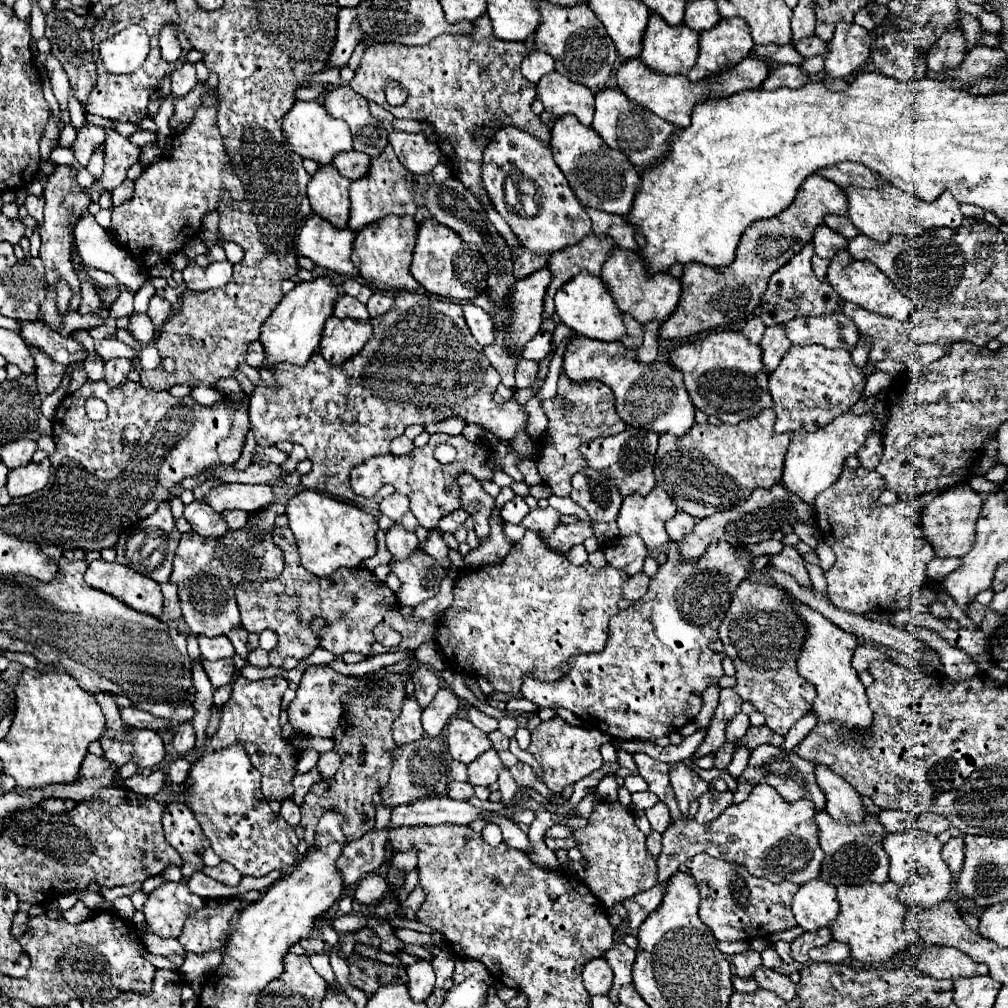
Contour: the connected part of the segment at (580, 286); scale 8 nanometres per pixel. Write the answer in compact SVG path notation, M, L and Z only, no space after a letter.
M580 272L576 274L570 282L566 282L554 296L556 302L556 314L560 320L576 330L578 334L594 340L604 340L604 342L616 342L626 334L626 328L622 324L622 312L614 304L612 296L606 292L602 280L598 276L592 276L590 272Z

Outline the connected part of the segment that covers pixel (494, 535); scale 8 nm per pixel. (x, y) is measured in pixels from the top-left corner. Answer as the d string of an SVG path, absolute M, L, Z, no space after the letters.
M496 512L490 516L490 538L480 546L471 551L470 566L478 567L484 564L494 564L502 560L512 550L512 542L502 532L502 520Z

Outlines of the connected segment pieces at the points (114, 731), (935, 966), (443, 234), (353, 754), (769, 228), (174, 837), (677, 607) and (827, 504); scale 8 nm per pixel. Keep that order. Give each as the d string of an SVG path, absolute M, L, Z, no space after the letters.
M96 694L96 700L98 700L98 704L100 704L100 708L102 708L104 716L106 716L106 732L100 738L106 760L110 760L114 766L122 766L122 764L132 760L140 768L154 768L164 760L164 742L158 736L158 732L152 732L152 730L146 730L146 728L126 726L120 720L118 708L114 708L114 702L110 702L112 700L110 694Z
M946 946L924 948L914 960L914 966L926 976L950 978L950 980L988 974L986 964L976 964L964 952L958 952L956 948L946 948Z
M432 218L422 220L418 226L418 242L412 254L410 272L426 288L426 292L438 294L444 298L472 300L478 294L486 292L488 268L482 256L478 256L474 248L464 244L460 236L456 236L456 232L452 232L448 226Z
M388 672L388 682L380 682L374 688L374 674L366 674L366 692L358 690L348 690L344 696L340 696L344 704L344 718L334 730L334 750L340 754L342 764L334 778L322 780L314 784L314 790L310 790L304 798L302 804L302 820L294 828L296 836L300 838L298 852L306 854L310 846L314 846L314 832L316 832L316 820L326 810L336 810L344 814L346 826L344 834L348 842L362 838L368 830L374 828L376 824L376 808L372 804L374 794L388 784L388 774L390 774L390 750L394 748L394 736L392 736L392 724L400 716L402 702L406 698L402 674L398 672Z
M818 174L808 176L808 180L804 180L804 184L800 186L800 192L796 194L796 200L792 202L792 206L788 206L780 216L758 220L744 232L732 264L728 264L726 268L710 268L698 262L690 262L684 266L684 272L680 278L682 298L674 314L660 324L658 336L668 340L684 338L684 336L698 334L702 330L712 330L724 324L752 318L766 292L768 278L776 270L780 270L806 242L812 240L814 228L822 224L824 214L830 214L830 212L834 214L848 212L848 200L842 188Z
M168 802L162 814L162 826L168 844L182 856L184 878L190 878L202 870L202 854L206 848L210 848L210 844L198 820L192 816L192 810L182 802Z
M670 540L668 544L668 562L664 566L660 566L658 574L650 580L650 588L646 592L646 596L642 598L644 604L634 604L630 606L628 610L620 610L616 616L610 618L610 634L608 634L608 642L604 646L602 652L598 654L588 654L588 656L578 656L578 658L572 658L570 660L570 672L556 680L556 682L538 682L534 680L532 676L524 676L524 682L522 682L522 696L528 698L530 702L534 702L538 708L566 708L570 710L572 714L576 714L578 718L584 720L586 726L594 726L598 728L600 732L612 736L612 738L618 738L618 740L644 740L644 742L654 742L662 736L670 736L672 732L680 730L686 722L690 722L702 708L702 692L710 686L710 684L718 684L718 678L722 676L722 658L726 656L724 654L724 646L722 646L722 640L718 636L718 628L724 620L724 614L728 612L730 608L730 602L732 602L732 592L736 592L736 588L740 586L740 582L744 582L744 578L748 578L750 574L750 566L752 566L752 556L748 552L748 548L744 544L728 544L728 542L716 542L716 544L710 544L706 554L700 558L700 560L688 560L684 562L684 556L680 552L680 546L678 542Z
M844 468L838 482L816 496L816 524L828 534L828 544L836 552L836 564L824 572L828 598L852 614L876 608L884 612L908 610L914 592L924 588L928 580L928 562L936 558L932 546L910 522L910 512L922 512L922 506L916 500L884 506L880 502L884 488L884 478L876 470Z

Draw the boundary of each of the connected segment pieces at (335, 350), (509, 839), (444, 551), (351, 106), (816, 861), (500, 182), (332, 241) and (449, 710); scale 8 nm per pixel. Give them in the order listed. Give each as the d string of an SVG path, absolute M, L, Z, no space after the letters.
M330 316L326 320L318 350L326 362L334 366L344 364L364 348L370 336L372 336L370 322L340 320L336 316Z
M492 818L492 822L496 822L502 830L502 838L508 846L516 848L516 850L524 850L524 852L532 852L530 840L528 836L518 828L518 824L512 824L508 818Z
M438 527L430 530L430 536L428 536L428 540L422 544L422 550L424 550L428 556L432 556L434 560L438 560L444 568L450 568L451 561L448 553L450 548L444 542L440 532L441 529Z
M336 86L326 92L324 108L332 118L344 118L352 130L354 150L368 156L378 156L388 144L388 132L382 122L378 122L368 112L368 102L356 96L350 86Z
M758 784L752 788L750 796L742 804L732 804L728 806L716 820L706 822L706 824L696 824L694 820L688 820L684 814L680 822L672 824L666 828L662 834L662 854L658 858L658 882L664 882L672 876L672 872L678 872L678 866L684 864L688 858L694 858L700 852L706 852L714 858L728 860L728 862L738 862L748 868L750 874L768 878L770 882L794 882L794 884L806 884L814 878L820 878L820 868L824 862L824 852L818 844L818 828L814 822L816 816L816 806L810 800L798 800L798 802L788 802L784 800L770 784Z
M516 126L500 128L484 148L482 184L494 210L508 222L520 246L536 254L554 254L590 234L586 208L572 196L560 168L552 160L550 144Z
M310 214L300 228L298 234L298 254L310 258L314 264L328 268L338 274L358 274L356 266L350 260L352 254L354 232L352 230L338 230L332 224L324 222L324 218Z
M440 688L428 708L424 710L424 732L430 736L438 736L448 720L458 712L458 698L450 688Z

